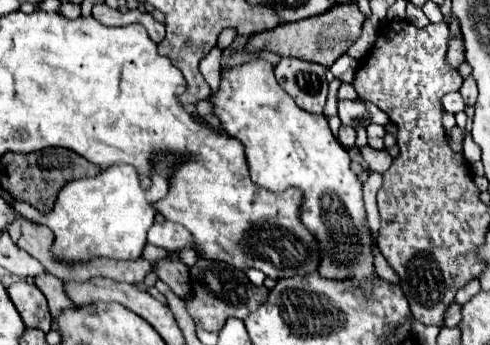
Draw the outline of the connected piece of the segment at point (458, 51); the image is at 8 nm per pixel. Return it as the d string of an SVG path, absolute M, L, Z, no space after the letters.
M452 18L448 28L450 28L450 42L448 42L448 52L446 52L446 62L450 62L450 66L458 68L464 62L464 44L462 44L458 20Z

